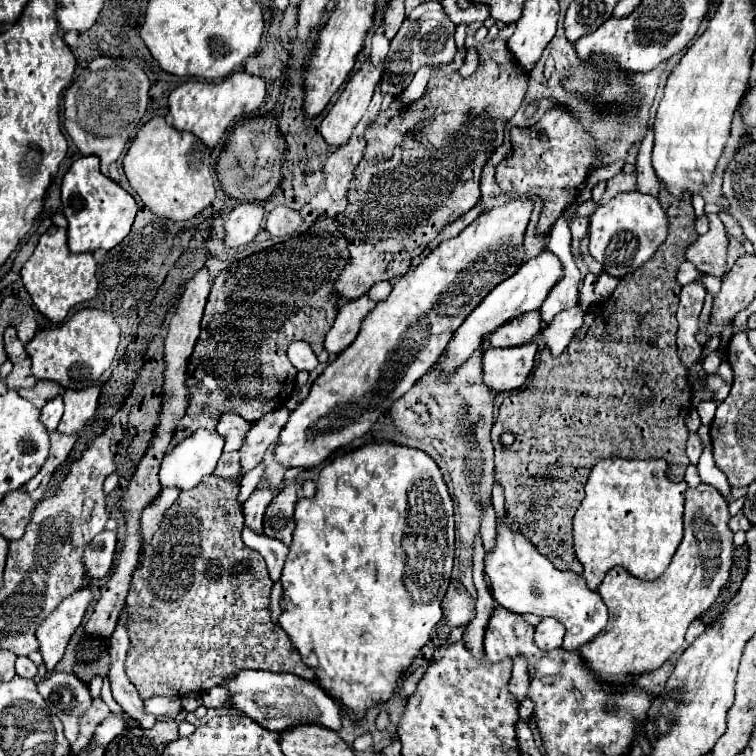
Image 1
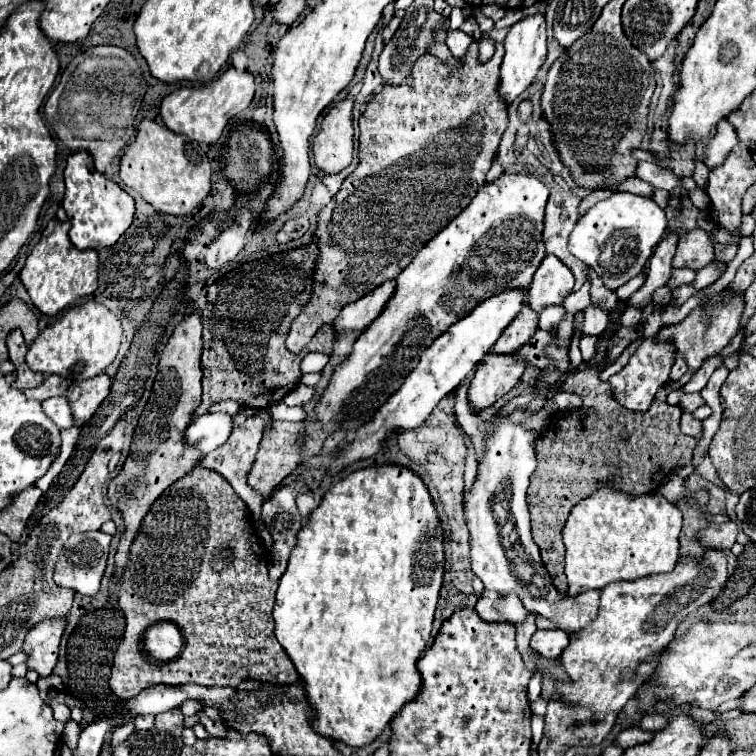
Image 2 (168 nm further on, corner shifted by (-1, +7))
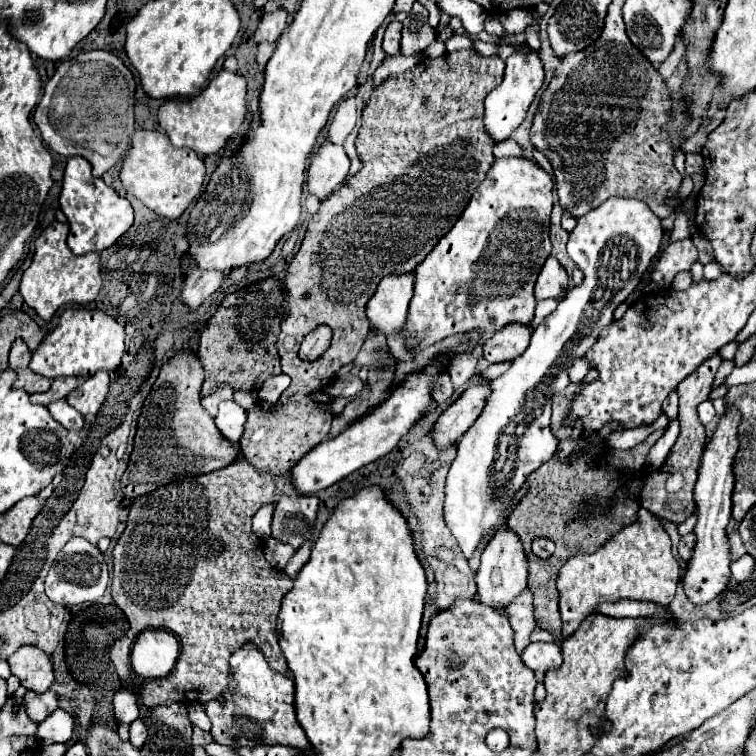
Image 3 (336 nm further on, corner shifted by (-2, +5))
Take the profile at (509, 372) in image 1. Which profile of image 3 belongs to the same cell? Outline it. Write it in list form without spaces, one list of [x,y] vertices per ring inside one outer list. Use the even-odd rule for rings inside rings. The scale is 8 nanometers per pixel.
[[[477,379],[449,409],[443,411],[431,429],[435,447],[447,447],[451,443],[457,443],[457,439],[461,439],[463,433],[467,431],[467,427],[471,427],[471,423],[479,417],[487,401],[487,395],[489,383]]]

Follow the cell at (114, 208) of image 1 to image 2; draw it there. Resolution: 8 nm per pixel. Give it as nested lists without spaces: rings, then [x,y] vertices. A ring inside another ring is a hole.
[[[76,151],[68,157],[68,165],[64,169],[66,193],[62,207],[72,223],[70,241],[80,249],[100,249],[114,245],[122,233],[132,225],[134,217],[134,199],[104,173],[94,169],[92,157],[86,151]]]

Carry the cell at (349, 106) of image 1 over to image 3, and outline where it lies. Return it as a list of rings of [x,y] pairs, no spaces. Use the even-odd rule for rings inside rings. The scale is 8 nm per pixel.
[[[325,141],[311,157],[311,165],[307,169],[307,193],[323,201],[347,179],[347,173],[349,157],[345,149]]]

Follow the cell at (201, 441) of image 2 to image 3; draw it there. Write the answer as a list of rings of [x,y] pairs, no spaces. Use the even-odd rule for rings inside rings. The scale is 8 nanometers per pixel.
[[[221,401],[219,403],[219,413],[215,417],[217,429],[227,437],[231,443],[237,443],[243,435],[243,425],[247,421],[247,411],[237,405],[235,401]]]

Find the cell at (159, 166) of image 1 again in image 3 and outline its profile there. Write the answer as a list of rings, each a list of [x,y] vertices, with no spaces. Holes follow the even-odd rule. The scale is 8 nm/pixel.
[[[139,129],[133,133],[133,141],[125,153],[119,177],[125,191],[143,201],[151,211],[167,219],[177,219],[191,205],[191,201],[201,195],[205,165],[195,151],[171,147],[167,135]]]

